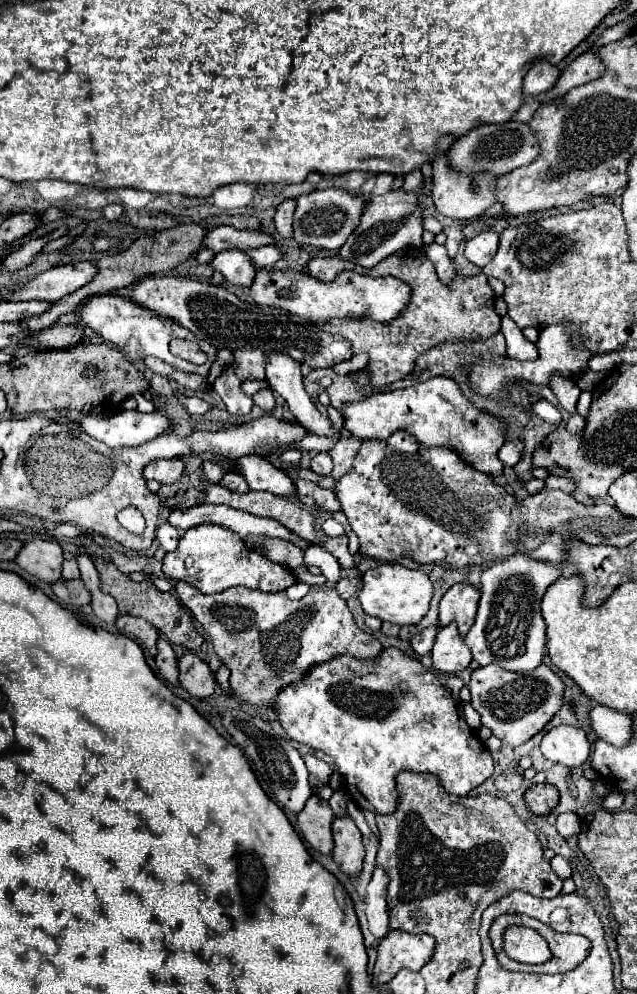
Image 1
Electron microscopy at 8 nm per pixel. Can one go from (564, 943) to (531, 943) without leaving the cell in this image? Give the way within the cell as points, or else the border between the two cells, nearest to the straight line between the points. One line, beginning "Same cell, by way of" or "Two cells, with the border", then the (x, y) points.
Two cells, with the border (513, 960), (527, 964), (542, 964), (548, 961), (549, 959), (549, 949), (547, 941), (539, 933), (536, 933), (533, 929), (526, 927)

